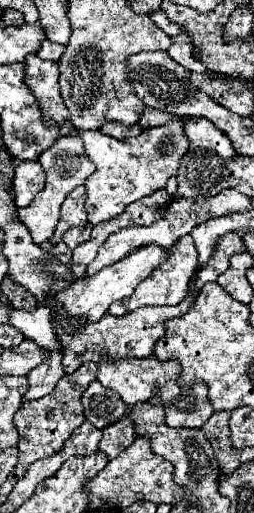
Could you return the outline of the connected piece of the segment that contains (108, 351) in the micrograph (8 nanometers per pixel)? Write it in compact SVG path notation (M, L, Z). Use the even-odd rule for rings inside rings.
M188 294L180 304L176 306L148 306L148 308L138 308L126 316L110 316L106 314L100 322L78 322L78 332L76 334L66 334L54 314L54 324L56 324L56 336L60 344L64 346L64 370L66 372L76 372L84 362L94 360L100 362L102 358L108 360L122 360L122 358L146 358L154 352L154 344L164 336L164 322L178 316L186 314L186 308L194 304L196 294Z

